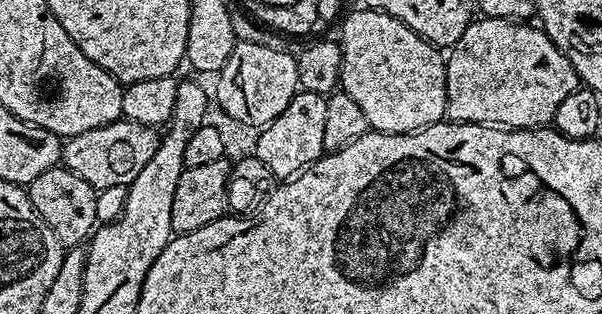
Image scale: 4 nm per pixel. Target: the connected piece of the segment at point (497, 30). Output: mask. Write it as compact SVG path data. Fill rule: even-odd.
M497 16L473 19L462 38L453 44L446 56L446 113L449 121L458 124L486 124L509 130L538 128L553 123L558 106L581 87L570 58L545 34L543 28L528 22L503 20Z

